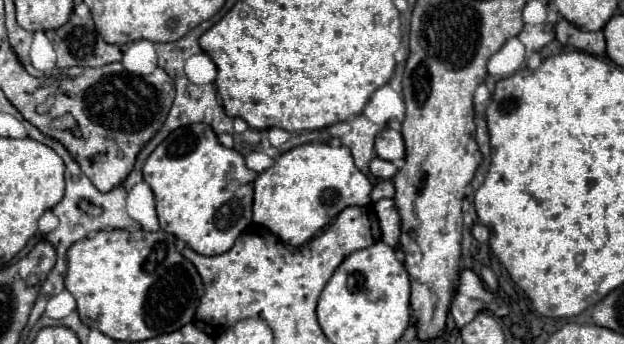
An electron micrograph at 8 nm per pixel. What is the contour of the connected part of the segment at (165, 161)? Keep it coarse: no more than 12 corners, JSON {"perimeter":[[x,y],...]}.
{"perimeter":[[206,124],[146,160],[160,228],[218,256],[252,222],[256,172]]}

